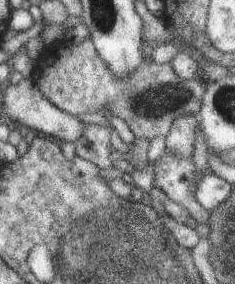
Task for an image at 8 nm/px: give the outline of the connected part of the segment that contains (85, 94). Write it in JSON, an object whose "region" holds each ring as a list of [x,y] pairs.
{"region":[[[87,38],[83,44],[73,44],[72,41],[55,42],[41,56],[33,77],[41,92],[45,94],[45,98],[71,116],[92,112],[100,112],[104,115],[111,110],[111,114],[123,118],[125,127],[130,131],[131,136],[147,142],[155,136],[165,136],[178,116],[194,115],[201,108],[201,97],[207,83],[195,76],[183,79],[174,72],[171,64],[157,64],[151,60],[144,61],[142,66],[130,76],[119,78],[111,72],[110,65],[103,60],[103,57],[99,56],[98,49],[95,48],[91,38]]]}

